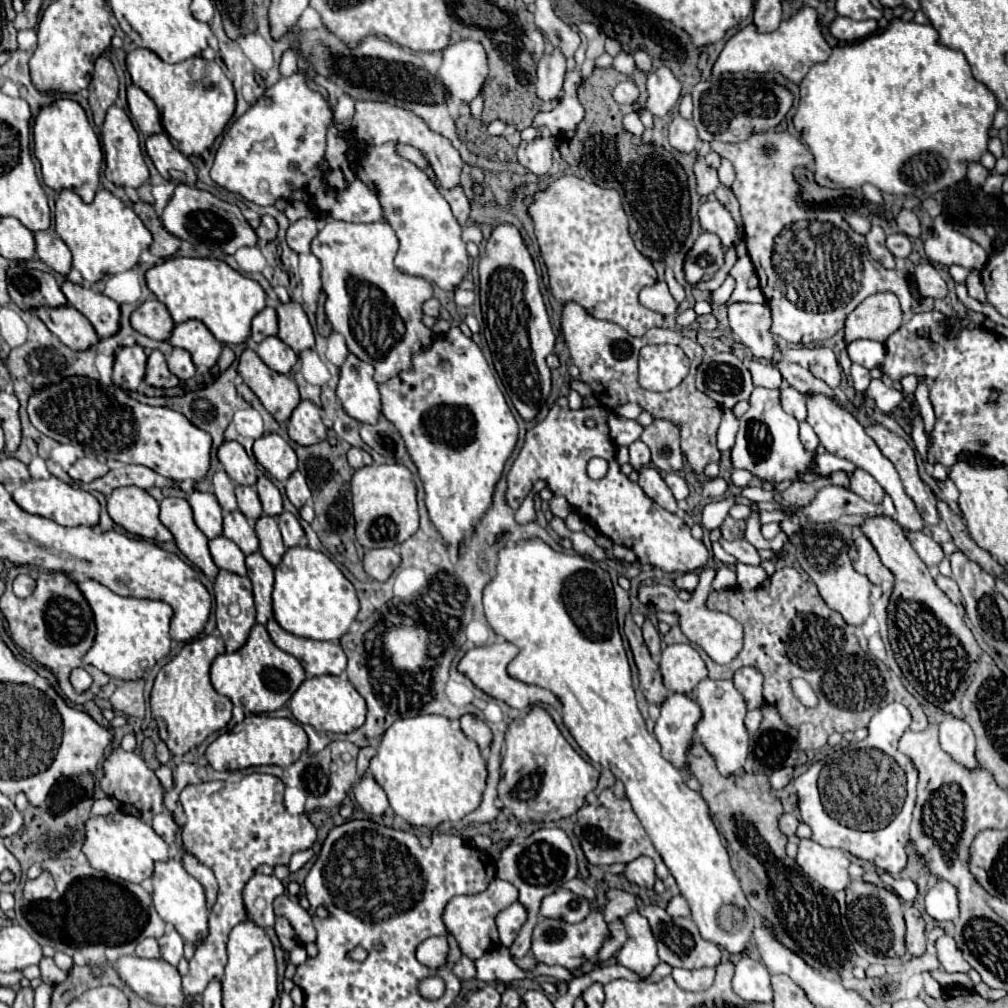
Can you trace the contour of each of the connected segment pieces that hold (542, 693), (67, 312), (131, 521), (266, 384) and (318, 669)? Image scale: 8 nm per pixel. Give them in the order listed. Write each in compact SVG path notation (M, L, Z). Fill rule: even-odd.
M497 641L493 645L487 645L487 647L475 647L471 651L465 653L465 657L459 661L459 671L463 675L467 675L473 685L477 685L481 691L485 691L487 695L499 699L499 701L505 701L509 707L515 707L515 709L525 709L529 705L551 705L555 709L559 709L559 697L553 695L551 691L547 689L541 689L537 685L527 685L527 683L521 683L513 677L507 675L507 663L519 653L519 647L515 647L513 643L509 641Z
M75 307L65 309L37 309L35 315L47 325L47 329L59 337L63 345L73 351L85 351L99 343L99 335Z
M115 489L107 499L109 517L127 533L149 541L173 541L171 531L159 521L159 503L143 489Z
M245 349L239 359L239 375L277 423L291 419L301 397L297 383L289 375L273 373L251 349Z
M275 619L267 623L267 631L279 649L291 653L301 661L309 677L341 675L347 667L347 657L341 645L335 641L313 641L291 635L285 629L281 629L281 625Z

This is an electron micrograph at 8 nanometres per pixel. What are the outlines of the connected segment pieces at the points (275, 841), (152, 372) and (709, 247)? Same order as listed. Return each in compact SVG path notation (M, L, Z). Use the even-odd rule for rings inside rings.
M251 773L239 783L207 781L189 785L181 791L181 803L187 815L187 823L181 831L183 847L207 865L219 883L217 901L209 913L209 935L197 945L195 955L189 961L189 973L183 977L181 989L187 997L203 993L213 979L223 979L227 939L237 923L247 921L243 889L255 875L255 869L259 865L289 865L293 853L305 851L315 843L315 827L309 817L287 813L283 805L283 789L279 777Z
M151 351L149 353L145 383L151 385L151 387L165 387L165 389L179 385L179 379L167 369L165 355L161 351Z
M701 233L695 245L687 251L683 261L685 281L695 285L701 281L703 275L713 275L725 259L725 251L721 249L721 241L713 233Z

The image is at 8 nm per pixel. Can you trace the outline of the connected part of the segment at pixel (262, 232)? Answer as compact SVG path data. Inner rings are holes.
M269 215L261 217L261 225L257 229L257 237L261 241L273 241L277 237L277 221L273 217L269 217Z

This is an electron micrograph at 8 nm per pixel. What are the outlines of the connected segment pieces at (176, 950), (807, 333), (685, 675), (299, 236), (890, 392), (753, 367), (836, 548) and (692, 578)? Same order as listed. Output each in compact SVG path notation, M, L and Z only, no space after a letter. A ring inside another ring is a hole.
M171 927L171 929L165 931L163 937L157 939L157 943L159 943L159 949L161 949L161 959L167 961L169 965L177 967L177 963L183 957L183 939L181 939L181 935Z
M767 131L753 135L741 143L713 141L711 147L721 157L729 159L737 173L731 189L741 205L741 215L745 221L743 241L747 245L747 253L759 277L759 287L773 313L773 325L771 325L773 335L801 345L831 339L837 331L843 329L845 317L859 305L859 301L869 297L869 293L879 293L879 291L895 293L901 303L901 311L905 315L911 311L911 293L907 281L901 275L897 275L893 269L885 269L881 263L867 257L865 237L855 233L841 213L833 211L815 213L799 205L797 181L793 181L793 169L797 165L813 163L813 155L799 139L795 139L787 131L783 133Z
M667 645L661 653L661 675L669 691L687 695L707 677L707 667L691 645Z
M299 219L289 225L287 229L287 245L295 253L309 253L311 251L311 241L319 233L317 221L315 219Z
M871 379L869 385L867 385L867 389L871 389L871 385L875 387L873 399L877 401L877 407L879 407L883 413L893 413L893 415L897 415L899 419L905 419L905 413L901 413L901 407L899 407L899 403L901 403L901 399L903 399L903 393L887 387L881 379L875 379L875 381Z
M753 359L749 363L749 371L751 371L755 387L767 387L767 389L779 389L781 387L781 373L775 367L769 367L769 365Z
M783 519L781 529L793 543L799 565L813 579L823 601L831 609L837 609L845 617L845 621L849 621L849 625L863 625L863 621L871 613L871 581L865 575L859 575L847 557L847 543L853 543L853 527L843 523L817 523L817 527L803 527L797 521Z
M685 573L685 575L673 579L673 585L675 585L677 589L685 589L685 591L693 591L693 589L697 587L697 583L699 583L697 573Z

